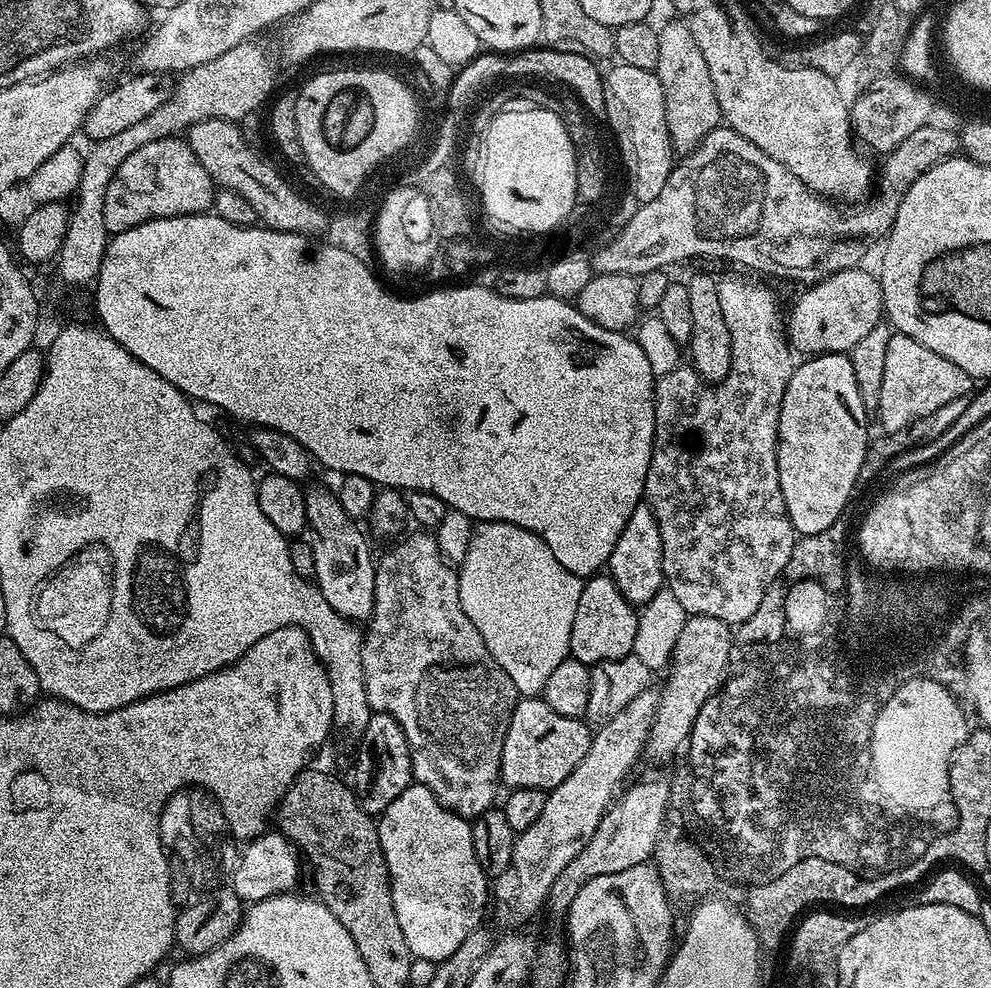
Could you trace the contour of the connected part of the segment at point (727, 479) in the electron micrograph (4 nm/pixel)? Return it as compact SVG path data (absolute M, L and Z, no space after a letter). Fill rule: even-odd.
M723 280L718 283L718 302L722 302L722 314L726 318L726 326L730 326L730 342L732 343L732 365L726 379L719 384L709 384L703 380L696 369L691 366L681 366L670 374L659 377L654 384L654 418L656 433L652 443L650 470L644 483L644 500L651 506L652 513L662 530L662 570L666 588L673 592L674 597L685 608L688 616L709 616L726 622L729 626L744 624L758 610L766 590L780 580L780 571L792 564L792 552L798 539L798 533L792 527L786 502L782 498L782 486L778 478L778 458L776 445L780 439L780 411L782 398L786 394L786 386L794 371L793 349L782 323L782 312L776 309L776 298L764 284L751 284L748 280Z

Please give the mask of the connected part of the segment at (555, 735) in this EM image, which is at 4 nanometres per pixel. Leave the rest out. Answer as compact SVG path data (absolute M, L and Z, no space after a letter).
M524 698L519 701L510 718L502 746L500 779L509 789L557 788L586 758L594 732L583 719L558 714L542 698Z

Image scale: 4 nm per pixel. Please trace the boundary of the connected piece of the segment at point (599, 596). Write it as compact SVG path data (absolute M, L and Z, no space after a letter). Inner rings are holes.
M611 575L587 577L578 598L578 611L574 613L574 630L570 630L571 659L591 666L633 655L638 622L637 609L625 598L622 590L618 590Z

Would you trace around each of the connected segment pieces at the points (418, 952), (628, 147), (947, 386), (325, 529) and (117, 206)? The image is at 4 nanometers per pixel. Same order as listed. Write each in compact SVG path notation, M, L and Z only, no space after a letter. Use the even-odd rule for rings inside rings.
M411 783L378 817L380 845L386 858L386 866L392 883L394 914L398 914L398 926L406 937L413 957L441 961L450 958L462 942L476 928L481 927L484 907L490 904L490 880L485 876L474 854L472 825L457 812L451 812L425 784Z
M619 62L613 63L613 68L606 72L606 96L611 99L616 96L616 120L620 120L620 135L615 139L618 140L624 136L624 145L618 148L619 155L626 154L632 156L632 175L634 177L633 192L636 195L637 201L640 204L650 202L650 198L658 198L658 193L662 191L662 186L666 186L666 178L670 178L674 167L674 153L672 150L672 143L670 142L670 132L666 126L666 94L662 94L662 82L658 82L655 71L653 70L638 70L638 66L626 66Z
M893 334L886 349L886 374L882 377L878 412L900 424L908 424L927 412L936 412L962 399L969 391L968 396L972 387L972 376L966 374L962 366L954 366L954 362L942 358L942 354L934 354L930 346L922 346L922 342L914 338Z
M309 487L304 493L304 501L308 519L306 532L314 550L314 583L317 589L340 616L357 622L367 621L374 606L376 560L368 549L369 537L365 529L346 514L346 510L342 510L339 495L333 489L331 492L328 488Z
M171 136L142 150L134 150L130 158L118 166L106 190L106 230L110 234L125 232L148 220L171 216L199 216L212 207L212 176L198 162L187 139Z

